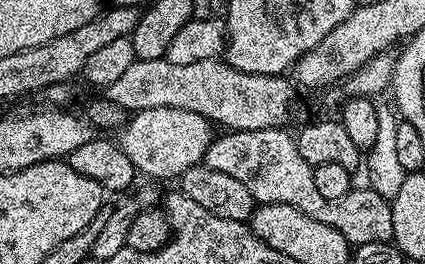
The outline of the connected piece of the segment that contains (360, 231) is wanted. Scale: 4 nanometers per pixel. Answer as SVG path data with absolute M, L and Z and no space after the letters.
M284 127L264 128L250 132L238 132L237 152L217 152L210 150L205 155L204 163L211 170L219 170L223 174L231 174L231 178L243 182L247 190L251 190L257 204L290 204L295 210L303 210L307 218L315 218L315 222L323 222L327 226L335 226L339 234L347 238L351 246L363 242L387 242L393 238L391 226L392 203L380 197L368 186L354 187L343 198L328 200L319 195L313 177L313 165L308 164L299 154L299 146L292 135L285 133Z

